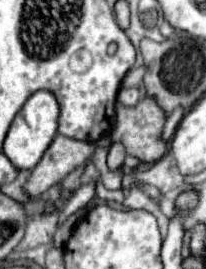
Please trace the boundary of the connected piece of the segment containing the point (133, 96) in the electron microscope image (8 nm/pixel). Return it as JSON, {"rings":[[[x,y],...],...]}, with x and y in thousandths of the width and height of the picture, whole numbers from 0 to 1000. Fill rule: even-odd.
{"rings":[[[646,323],[646,331],[587,331],[568,368],[578,368],[578,383],[597,383],[597,390],[665,390],[675,368],[684,368],[684,338],[675,338],[665,323]]]}

